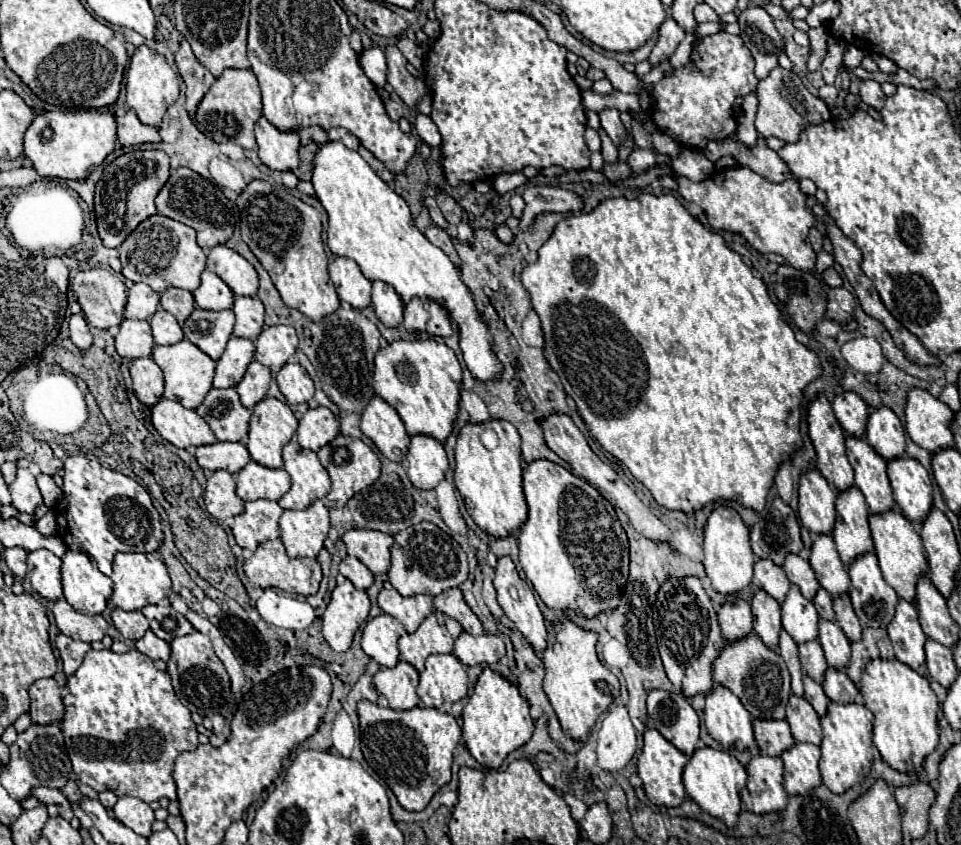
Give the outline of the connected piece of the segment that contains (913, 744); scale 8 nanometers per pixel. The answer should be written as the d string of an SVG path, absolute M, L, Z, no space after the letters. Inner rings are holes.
M872 659L862 675L864 705L874 713L874 745L882 759L898 769L918 767L938 745L938 699L930 681L898 659Z

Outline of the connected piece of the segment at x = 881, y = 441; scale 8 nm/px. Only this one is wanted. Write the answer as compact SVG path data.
M882 405L870 413L866 423L866 441L886 461L904 455L904 427L890 407Z

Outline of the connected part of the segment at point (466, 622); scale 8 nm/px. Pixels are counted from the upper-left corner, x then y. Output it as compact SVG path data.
M454 587L450 591L444 591L442 595L436 595L434 597L434 607L436 607L436 611L442 611L442 613L450 615L452 619L456 619L464 627L466 633L472 633L472 635L482 635L484 633L484 627L482 627L480 619L474 615L474 611L466 603L466 599L464 599L464 595L458 587Z

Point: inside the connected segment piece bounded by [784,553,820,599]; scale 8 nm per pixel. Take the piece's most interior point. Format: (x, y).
(799, 572)

